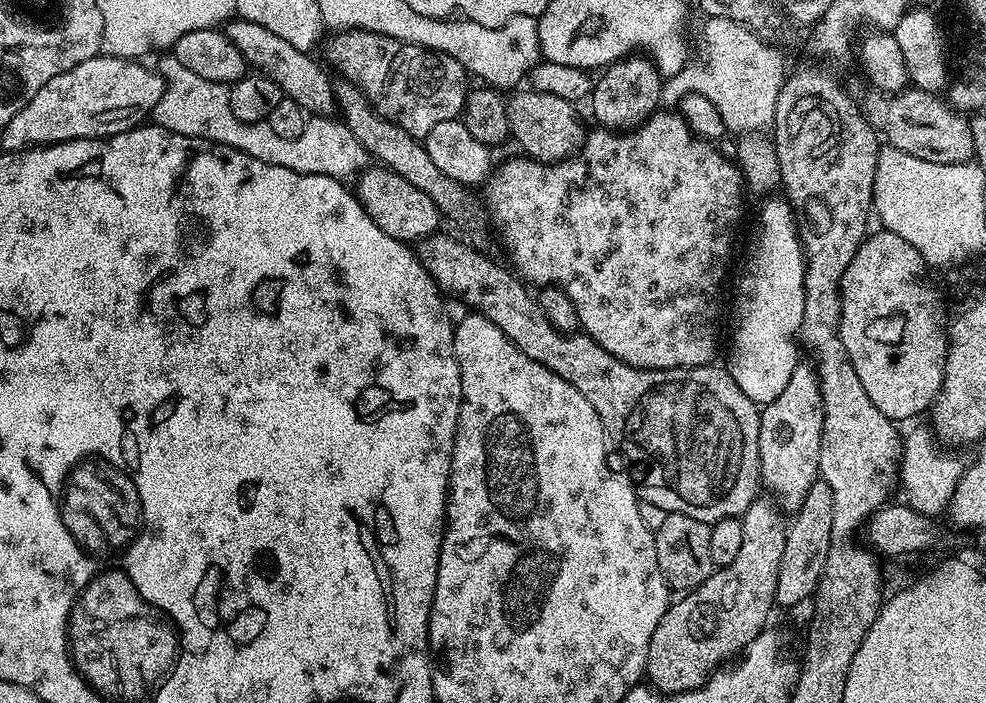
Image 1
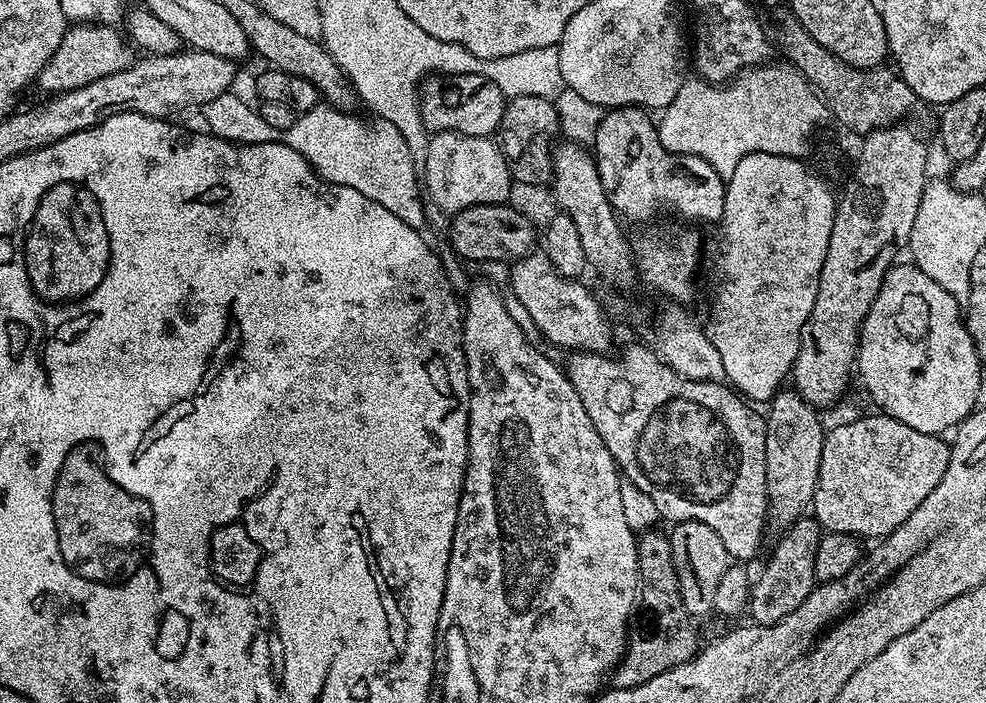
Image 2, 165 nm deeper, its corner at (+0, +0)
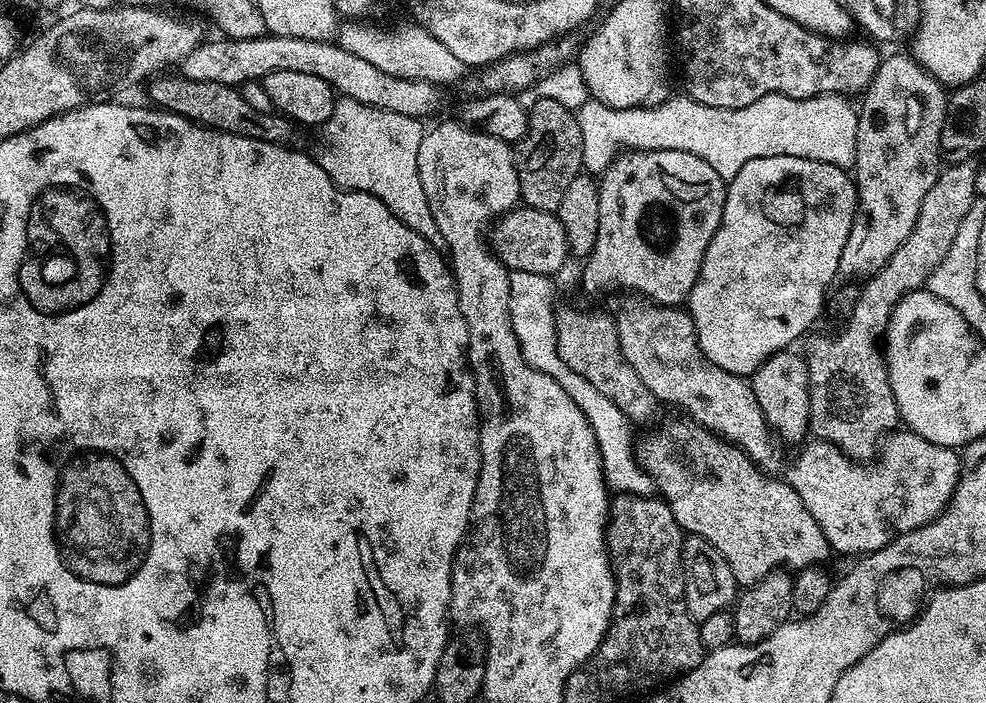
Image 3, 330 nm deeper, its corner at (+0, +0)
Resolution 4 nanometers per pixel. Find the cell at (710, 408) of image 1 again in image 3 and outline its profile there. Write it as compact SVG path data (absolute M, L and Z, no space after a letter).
M680 418L677 424L668 424L665 428L654 433L653 436L648 436L644 441L639 441L637 449L637 459L640 464L647 470L652 479L653 485L662 491L662 499L670 506L670 510L674 514L674 518L680 523L681 528L690 536L701 536L706 538L706 542L710 542L710 546L714 546L714 550L718 550L718 554L722 554L722 558L726 558L726 562L730 562L730 570L734 574L737 585L747 586L749 584L757 584L762 578L766 578L772 572L777 570L799 570L802 568L810 568L813 566L823 565L823 560L830 556L830 549L826 542L826 534L822 534L822 530L818 526L818 522L814 522L814 514L810 514L810 510L806 510L806 506L802 502L802 498L798 498L798 494L792 489L783 478L774 480L765 474L755 463L749 460L740 450L721 440L720 437L713 435L712 432L707 432L700 424L693 424L687 418Z

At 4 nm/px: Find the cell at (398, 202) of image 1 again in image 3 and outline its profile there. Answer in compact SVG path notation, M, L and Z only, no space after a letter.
M517 206L511 212L505 212L491 233L490 244L496 257L512 272L525 272L536 277L555 277L556 271L570 260L566 230L559 215L537 208Z

